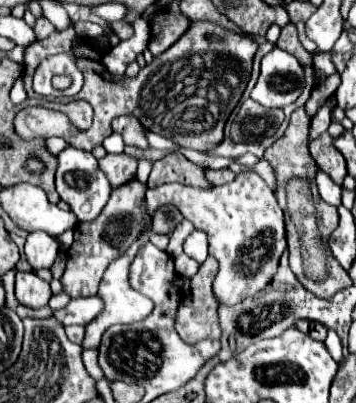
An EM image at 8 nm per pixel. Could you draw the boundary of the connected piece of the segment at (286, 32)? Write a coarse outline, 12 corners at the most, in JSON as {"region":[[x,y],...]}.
{"region":[[293,23],[281,29],[277,47],[311,65],[311,55],[297,39]]}

